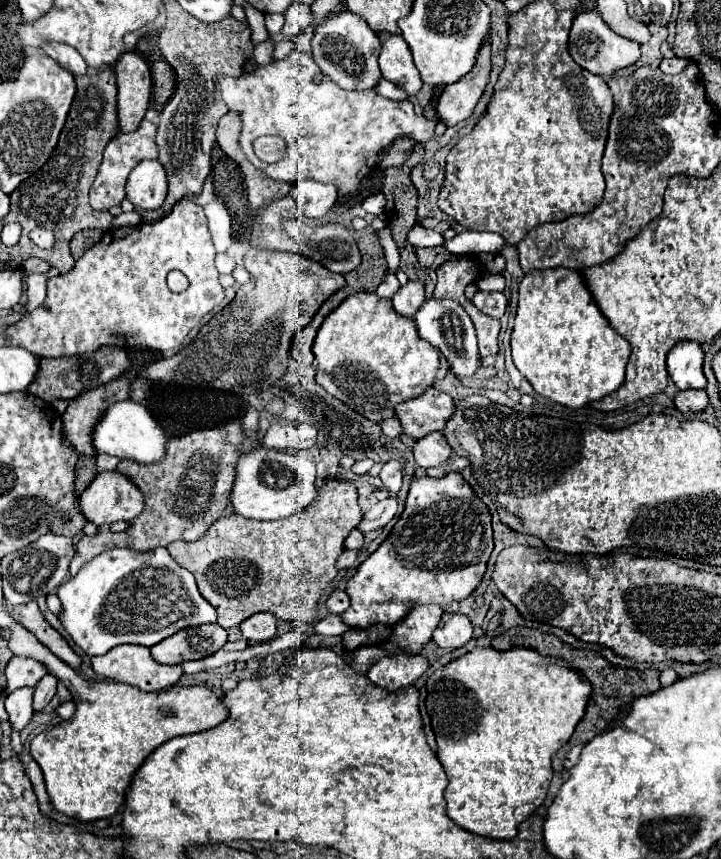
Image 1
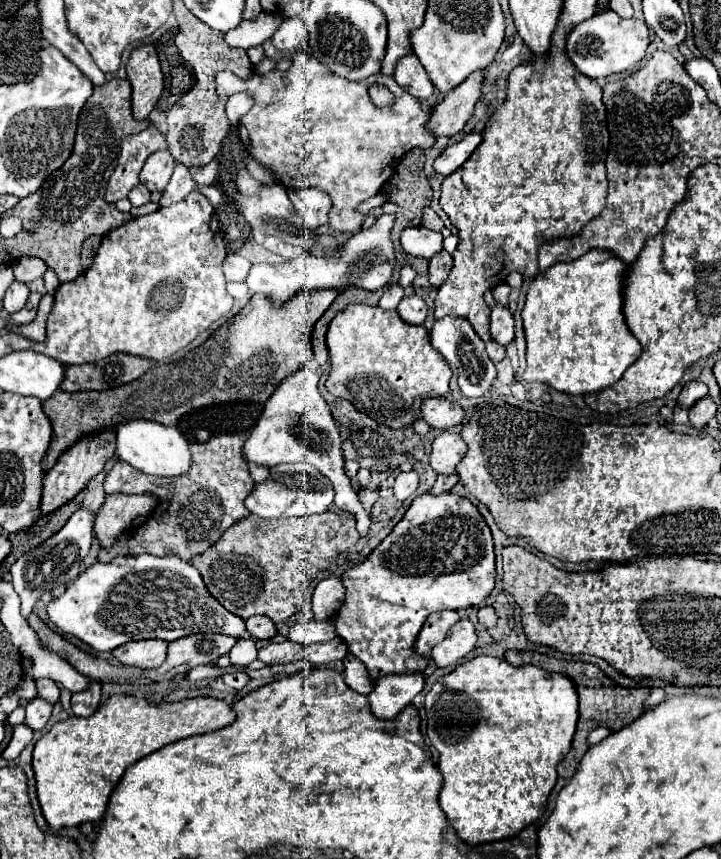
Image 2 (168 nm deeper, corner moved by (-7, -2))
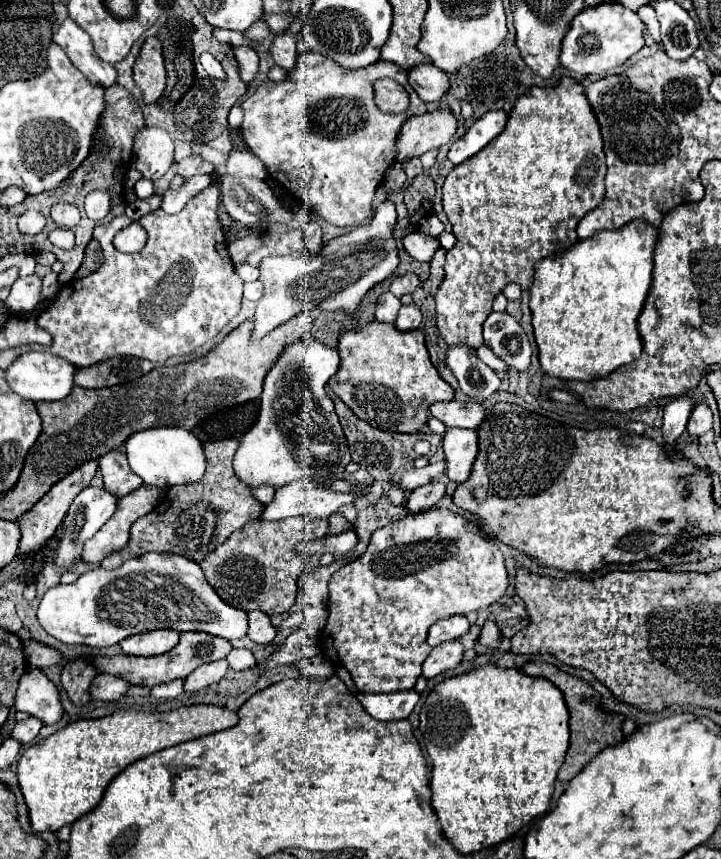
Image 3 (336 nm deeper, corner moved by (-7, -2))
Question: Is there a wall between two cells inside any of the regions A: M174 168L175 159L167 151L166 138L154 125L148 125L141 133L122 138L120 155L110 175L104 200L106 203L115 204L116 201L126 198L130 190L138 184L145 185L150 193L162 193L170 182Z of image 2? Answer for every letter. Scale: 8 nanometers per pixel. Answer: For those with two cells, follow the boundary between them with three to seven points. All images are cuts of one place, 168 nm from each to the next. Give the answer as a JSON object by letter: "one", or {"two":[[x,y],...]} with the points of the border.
{"A":{"two":[[166,150],[156,150],[143,163],[138,173],[139,183]]}}

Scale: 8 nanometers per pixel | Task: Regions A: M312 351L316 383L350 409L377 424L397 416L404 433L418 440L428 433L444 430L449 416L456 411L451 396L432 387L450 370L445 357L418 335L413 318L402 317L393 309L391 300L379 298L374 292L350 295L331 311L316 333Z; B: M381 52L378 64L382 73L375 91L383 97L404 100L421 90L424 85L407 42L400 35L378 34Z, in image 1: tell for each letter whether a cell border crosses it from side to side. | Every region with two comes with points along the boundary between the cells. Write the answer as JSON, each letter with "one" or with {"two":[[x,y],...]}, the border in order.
{"A":{"two":[[431,386],[418,396],[400,402],[395,407],[396,415]]},"B":{"two":[[381,76],[390,80],[408,95]]}}

